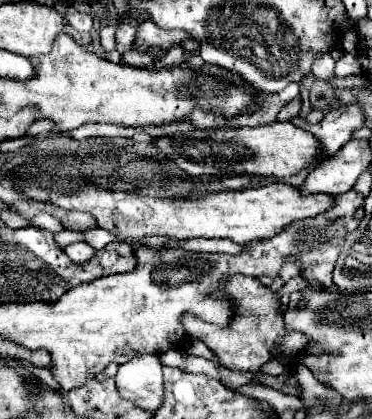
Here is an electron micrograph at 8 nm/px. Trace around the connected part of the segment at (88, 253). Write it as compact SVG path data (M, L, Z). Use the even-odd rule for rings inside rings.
M73 243L69 247L65 247L65 253L67 257L73 261L73 263L87 263L93 259L95 255L95 249L89 245L89 243Z

